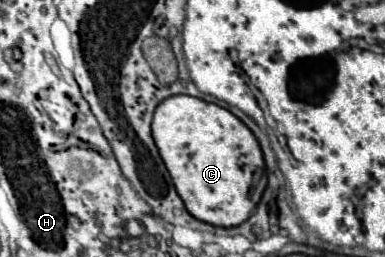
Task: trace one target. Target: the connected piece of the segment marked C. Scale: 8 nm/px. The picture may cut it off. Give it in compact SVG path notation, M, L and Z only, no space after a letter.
M173 95L159 103L153 117L153 139L187 211L215 227L241 225L253 213L265 161L251 129L225 107L191 95Z

